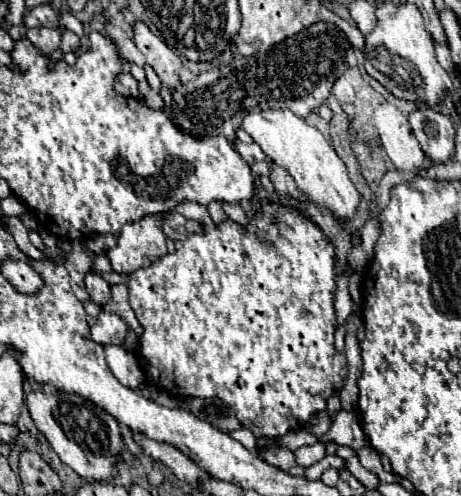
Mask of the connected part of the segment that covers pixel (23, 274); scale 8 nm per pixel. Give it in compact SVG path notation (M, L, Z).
M4 261L2 273L20 293L36 293L42 287L42 277L24 261Z

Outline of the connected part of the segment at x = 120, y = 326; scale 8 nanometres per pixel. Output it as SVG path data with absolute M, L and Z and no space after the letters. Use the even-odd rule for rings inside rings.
M100 313L90 331L92 331L92 339L106 347L106 345L122 345L130 327L122 317L114 313Z

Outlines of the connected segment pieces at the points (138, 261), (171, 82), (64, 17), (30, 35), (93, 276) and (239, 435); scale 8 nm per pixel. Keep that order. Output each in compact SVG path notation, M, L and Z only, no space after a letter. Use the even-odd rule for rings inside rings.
M144 215L140 221L122 227L118 245L106 253L114 271L130 275L138 267L148 267L166 255L166 235L162 233L160 217Z
M138 21L134 27L134 43L146 57L146 63L156 71L160 81L166 87L176 89L180 85L182 69L182 61L176 51L170 49L160 37L156 37L142 21Z
M60 13L60 23L62 23L62 27L74 31L74 33L80 38L84 36L82 23L80 23L72 13Z
M38 27L38 29L28 29L24 35L44 57L50 57L58 47L60 47L60 29L46 29L46 27Z
M88 271L84 281L86 281L86 289L90 293L90 299L102 307L110 299L110 285L94 271Z
M242 427L242 429L238 429L238 431L230 431L228 435L234 437L234 439L238 439L244 447L250 447L250 451L252 451L252 449L258 449L258 441L256 441L254 433L252 433L250 429L246 429L246 427Z

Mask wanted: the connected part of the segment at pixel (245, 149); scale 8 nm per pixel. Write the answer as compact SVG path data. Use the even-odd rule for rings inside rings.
M234 141L234 149L252 165L252 163L256 163L256 161L264 161L266 159L266 155L264 155L264 151L256 145L256 143L252 143L252 145L246 145L246 143L242 143L242 141Z

